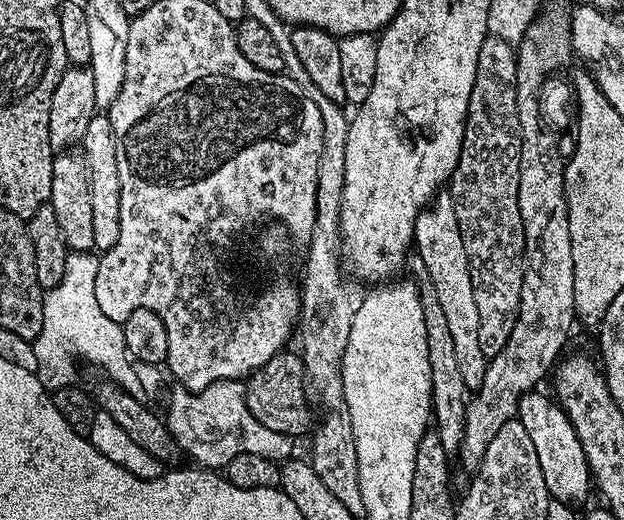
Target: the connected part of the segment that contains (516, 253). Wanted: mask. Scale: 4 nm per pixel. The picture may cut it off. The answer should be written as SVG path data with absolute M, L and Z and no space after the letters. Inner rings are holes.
M489 33L482 41L474 89L470 93L468 119L464 123L464 149L450 180L450 198L472 270L474 301L478 304L478 337L482 341L482 353L489 357L499 356L507 345L515 328L523 293L524 233L518 203L521 138L515 92L516 57L517 48L500 35Z

